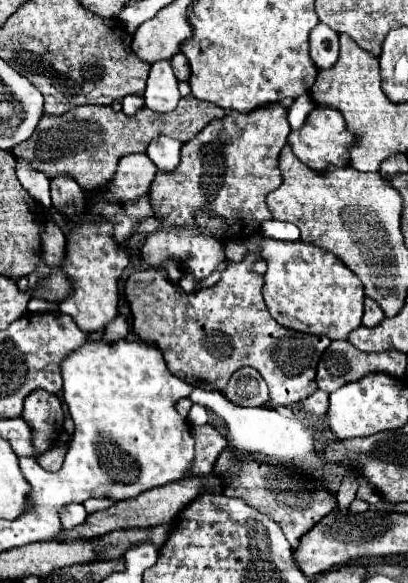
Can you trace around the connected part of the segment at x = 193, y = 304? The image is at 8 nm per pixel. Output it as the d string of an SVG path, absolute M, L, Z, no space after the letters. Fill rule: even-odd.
M250 236L244 240L248 246L248 254L242 262L228 262L228 268L222 272L222 280L214 288L200 288L198 292L186 294L180 284L172 284L168 280L168 274L158 268L148 270L136 270L128 282L126 282L126 298L134 316L134 332L158 346L164 352L164 360L170 370L188 384L204 390L218 390L222 392L226 388L226 382L230 376L242 368L252 366L256 368L262 378L268 382L270 388L270 404L274 406L290 406L298 404L310 394L316 392L316 366L322 356L322 352L330 346L330 338L314 336L314 334L302 334L288 330L280 326L268 312L264 298L262 298L262 286L264 278L252 272L254 262L258 260L258 242L262 236Z

